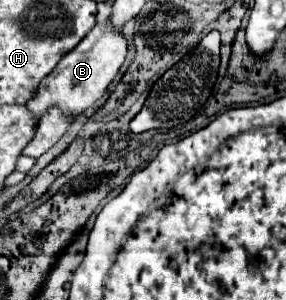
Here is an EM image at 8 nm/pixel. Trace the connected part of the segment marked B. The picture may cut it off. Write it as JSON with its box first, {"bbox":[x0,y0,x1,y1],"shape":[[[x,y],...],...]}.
{"bbox":[26,20,128,118],"shape":[[[110,20],[96,24],[86,34],[86,38],[72,52],[68,52],[66,58],[62,58],[58,62],[58,66],[52,70],[52,74],[40,82],[38,94],[26,106],[30,108],[30,112],[36,118],[40,118],[40,114],[50,106],[60,106],[68,114],[70,112],[82,114],[86,108],[90,108],[98,98],[102,98],[106,94],[108,86],[112,84],[112,80],[120,72],[122,64],[126,62],[126,54],[128,54],[128,42],[126,42],[122,30],[116,30],[110,24]]]}

